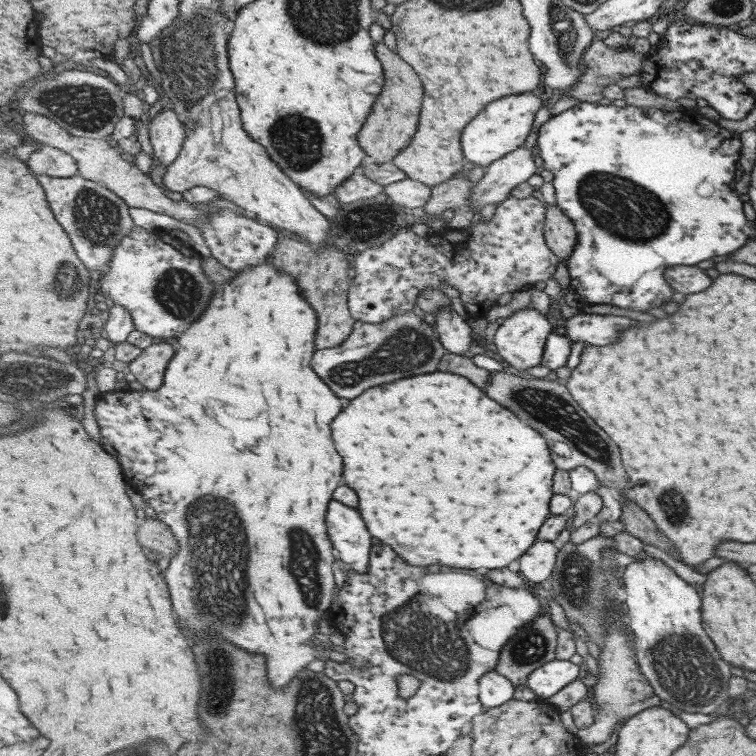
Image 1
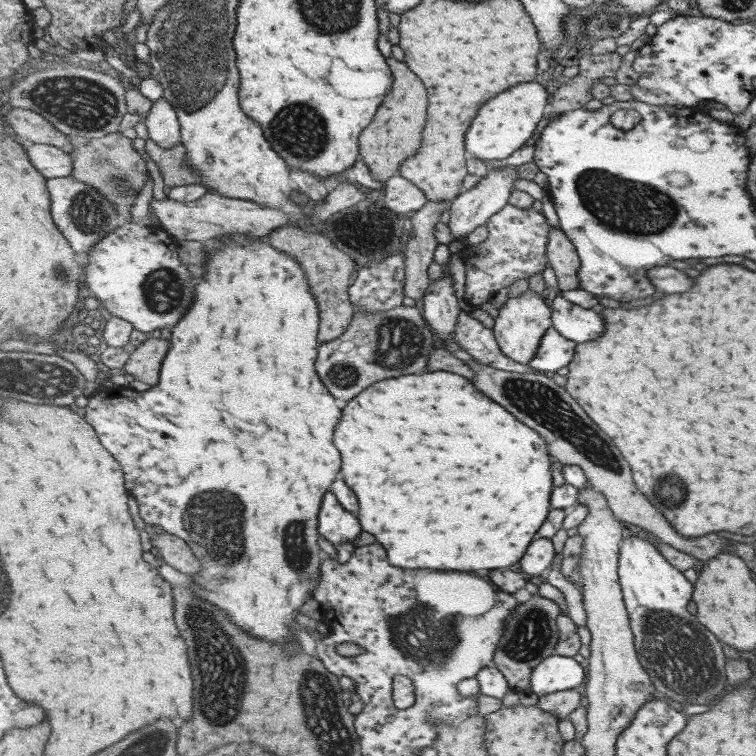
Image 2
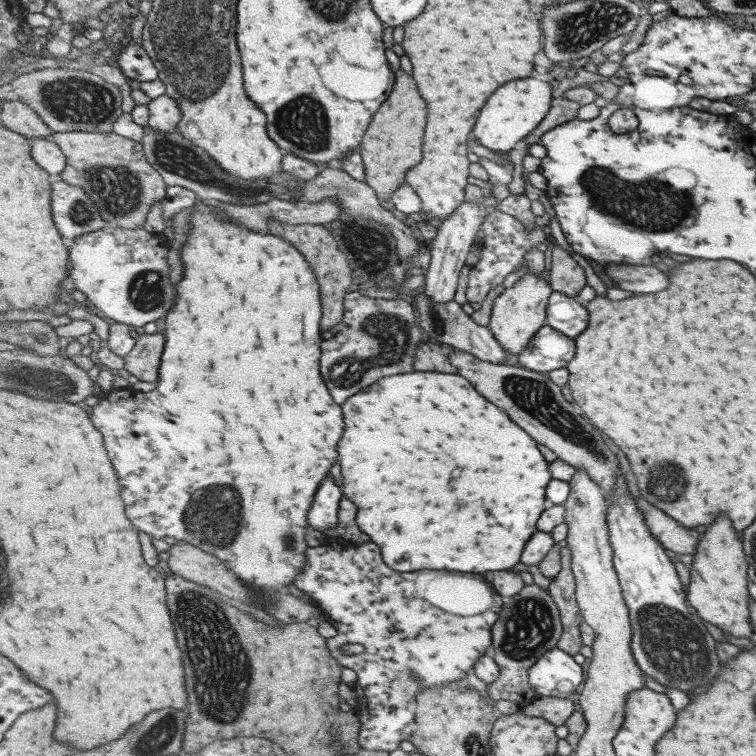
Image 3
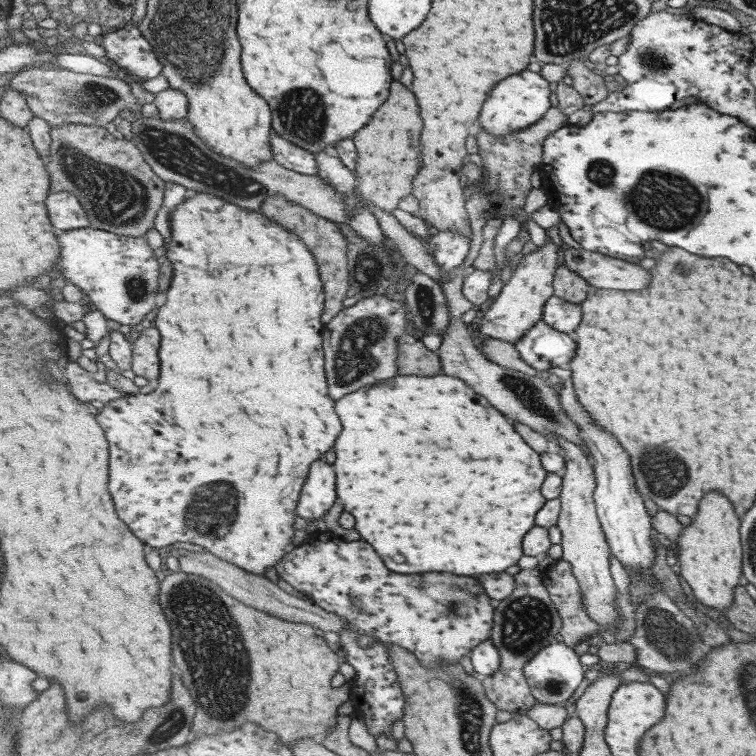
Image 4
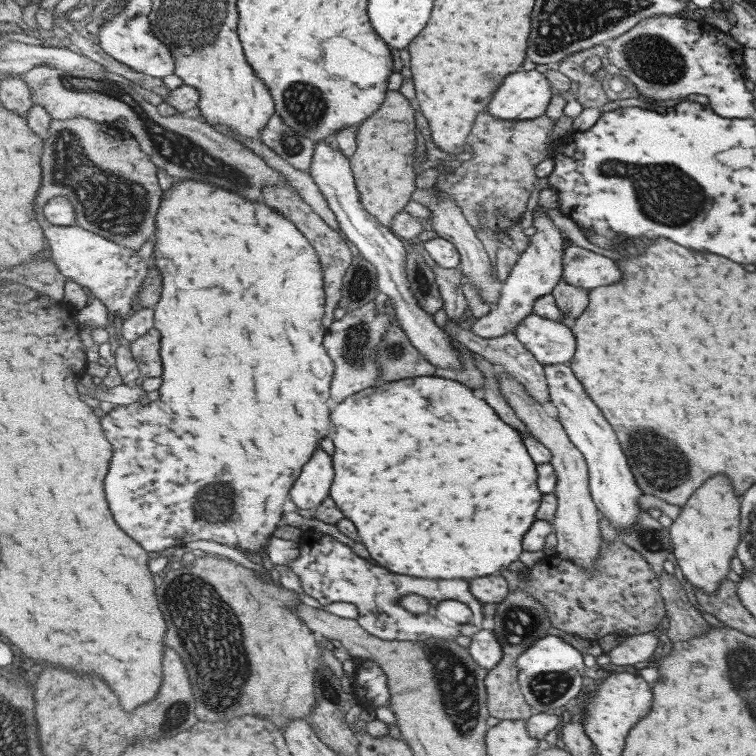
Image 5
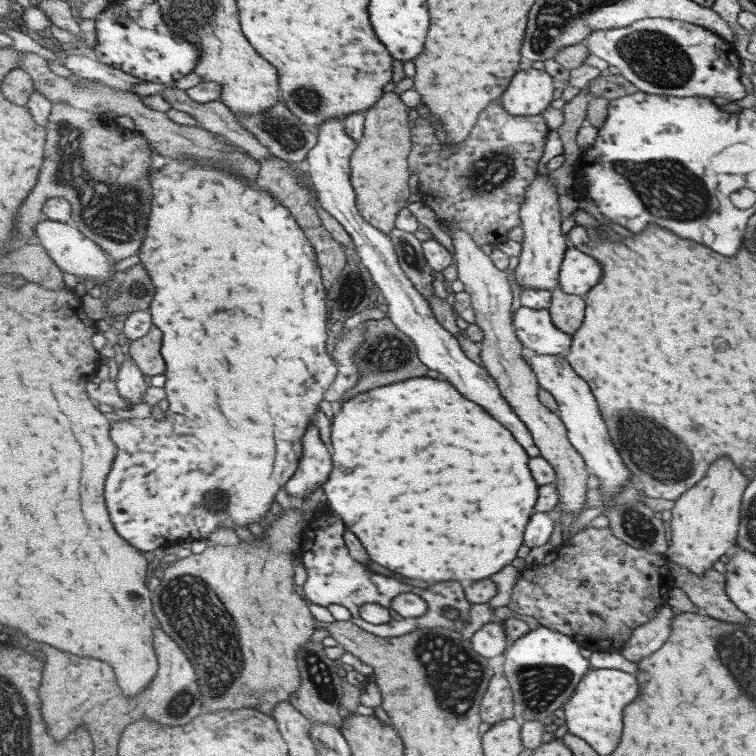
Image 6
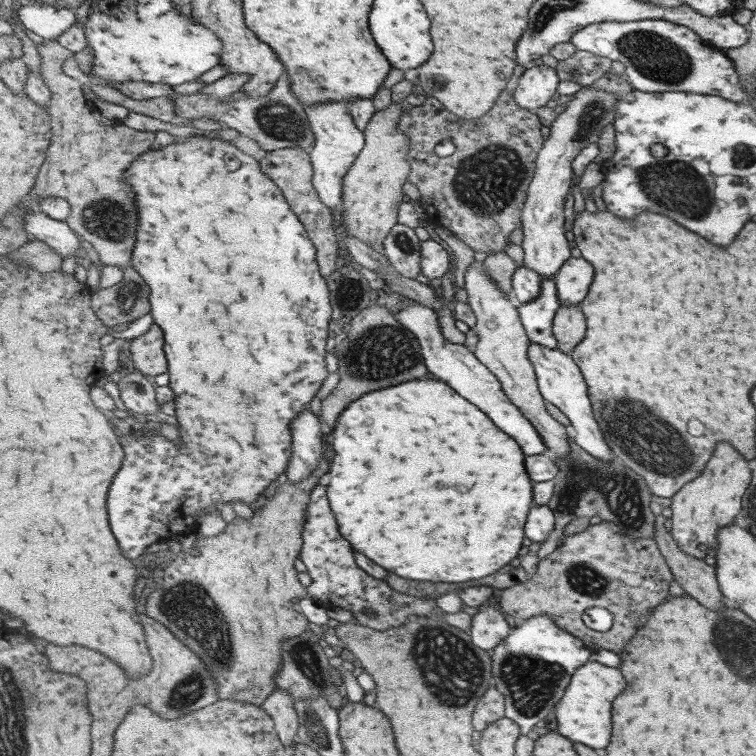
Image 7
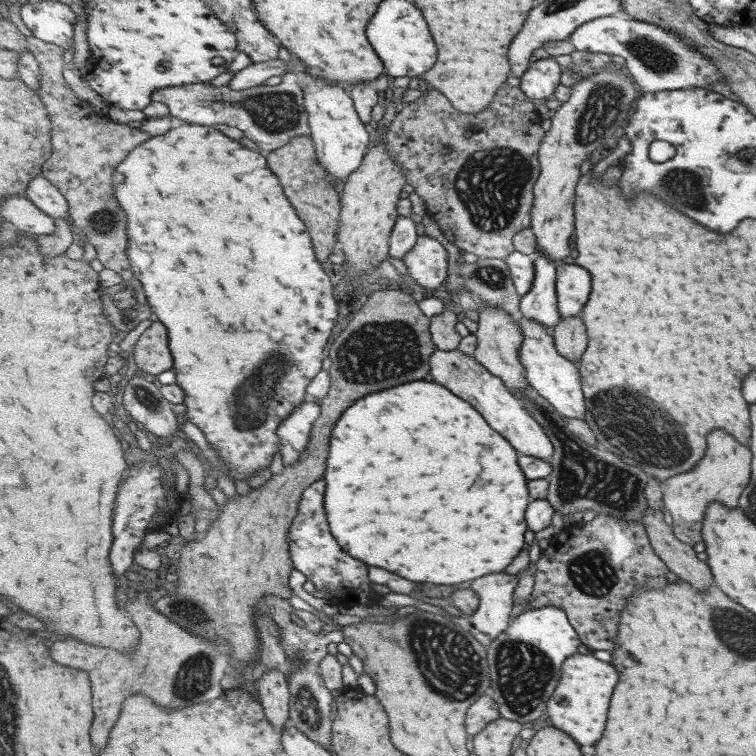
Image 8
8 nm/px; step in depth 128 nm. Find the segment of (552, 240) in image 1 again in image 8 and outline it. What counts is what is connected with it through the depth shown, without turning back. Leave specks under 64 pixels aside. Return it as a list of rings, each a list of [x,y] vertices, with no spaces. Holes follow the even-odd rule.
[[[582,316],[562,319],[560,324],[554,327],[552,336],[557,350],[565,355],[565,358],[576,364],[580,362],[589,344],[588,327]]]

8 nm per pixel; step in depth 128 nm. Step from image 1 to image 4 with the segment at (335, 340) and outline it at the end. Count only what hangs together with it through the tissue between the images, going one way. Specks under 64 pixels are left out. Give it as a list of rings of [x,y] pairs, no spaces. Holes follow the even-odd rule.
[[[283,194],[268,197],[263,202],[261,211],[265,216],[269,216],[273,222],[279,222],[281,226],[285,226],[285,228],[297,234],[315,255],[320,267],[321,278],[325,282],[325,292],[327,294],[325,324],[329,324],[333,321],[333,318],[336,318],[344,310],[343,304],[345,304],[345,299],[348,298],[350,272],[348,239],[345,238],[338,223],[315,214],[305,206],[287,199],[287,196]]]

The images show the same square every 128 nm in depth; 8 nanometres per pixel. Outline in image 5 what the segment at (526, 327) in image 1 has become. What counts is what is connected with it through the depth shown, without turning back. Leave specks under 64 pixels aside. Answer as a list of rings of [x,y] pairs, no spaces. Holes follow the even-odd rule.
[[[536,208],[533,213],[529,246],[521,253],[509,278],[504,282],[501,299],[489,314],[475,321],[471,332],[482,338],[500,338],[507,334],[516,334],[522,322],[535,314],[536,303],[542,297],[551,294],[563,279],[563,252],[565,251],[563,232],[559,232],[559,227],[555,226],[547,208]]]

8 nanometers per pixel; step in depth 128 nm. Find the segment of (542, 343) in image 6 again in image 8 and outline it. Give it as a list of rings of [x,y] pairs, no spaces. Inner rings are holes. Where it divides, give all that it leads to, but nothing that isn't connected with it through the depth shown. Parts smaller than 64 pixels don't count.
[[[541,250],[536,252],[536,278],[531,292],[521,300],[521,317],[537,321],[553,332],[562,320],[556,289],[558,265]]]

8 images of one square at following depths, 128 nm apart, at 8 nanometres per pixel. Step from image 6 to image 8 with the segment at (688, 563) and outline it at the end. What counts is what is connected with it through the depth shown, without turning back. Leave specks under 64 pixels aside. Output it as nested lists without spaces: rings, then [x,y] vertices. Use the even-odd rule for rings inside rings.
[[[717,430],[713,438],[707,440],[709,448],[705,450],[704,457],[697,462],[689,472],[677,474],[662,484],[663,501],[673,518],[674,532],[682,543],[697,544],[703,542],[701,522],[704,521],[705,508],[711,502],[719,502],[725,508],[738,506],[741,490],[750,478],[751,451],[741,442],[735,442],[729,434]]]

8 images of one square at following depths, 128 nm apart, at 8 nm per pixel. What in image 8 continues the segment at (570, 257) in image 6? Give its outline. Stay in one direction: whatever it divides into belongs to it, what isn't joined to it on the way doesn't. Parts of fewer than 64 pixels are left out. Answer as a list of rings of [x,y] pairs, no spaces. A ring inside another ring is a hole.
[[[577,262],[558,265],[556,289],[563,320],[581,317],[591,294],[591,286],[591,272],[584,266]]]

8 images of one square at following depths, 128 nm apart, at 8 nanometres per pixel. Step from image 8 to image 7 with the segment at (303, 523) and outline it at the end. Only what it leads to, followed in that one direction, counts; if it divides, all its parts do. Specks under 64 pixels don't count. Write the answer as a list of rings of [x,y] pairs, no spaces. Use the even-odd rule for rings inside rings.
[[[317,486],[311,494],[311,502],[307,506],[305,514],[305,532],[303,534],[303,550],[301,550],[300,559],[305,563],[307,573],[317,586],[308,586],[309,594],[315,601],[328,607],[344,607],[355,615],[353,622],[373,628],[375,630],[389,630],[389,628],[398,628],[408,622],[408,616],[415,614],[418,616],[427,616],[427,618],[441,619],[445,612],[437,606],[435,600],[423,600],[411,594],[403,594],[387,586],[385,580],[377,580],[367,574],[365,570],[359,568],[355,562],[355,554],[351,548],[351,542],[345,540],[345,536],[339,530],[339,522],[329,506],[327,498],[327,486]],[[367,607],[373,609],[372,618],[361,618]]]

